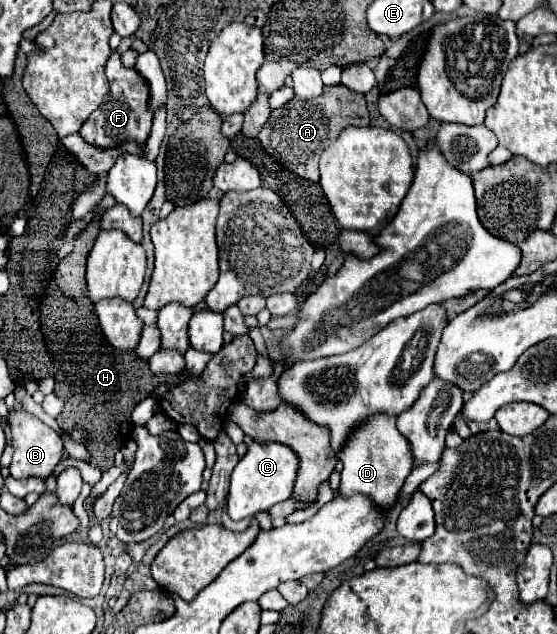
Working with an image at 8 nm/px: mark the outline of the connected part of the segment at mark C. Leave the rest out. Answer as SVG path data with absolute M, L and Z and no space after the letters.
M253 442L231 474L231 490L227 498L227 512L231 520L243 520L247 516L255 516L261 510L267 512L271 506L291 498L295 476L297 476L297 456L293 454L293 450L277 442L269 444Z

